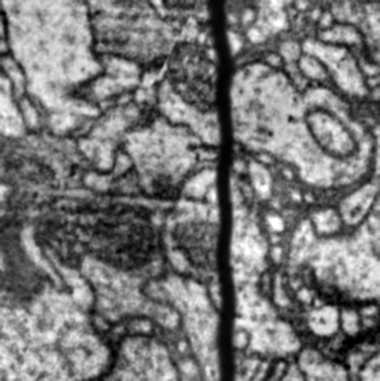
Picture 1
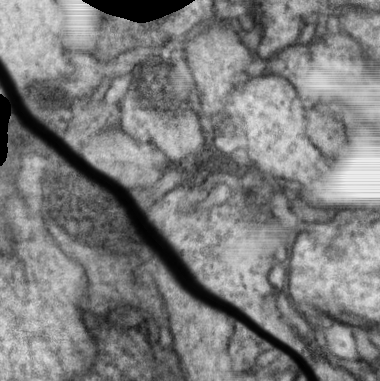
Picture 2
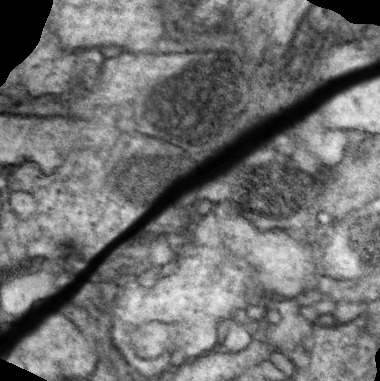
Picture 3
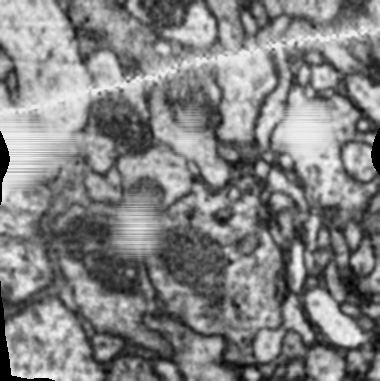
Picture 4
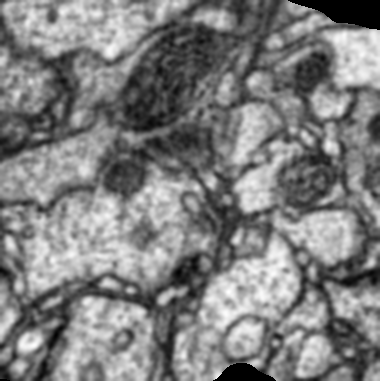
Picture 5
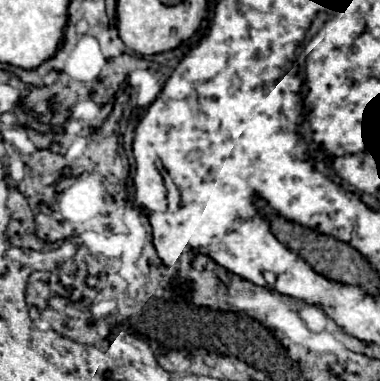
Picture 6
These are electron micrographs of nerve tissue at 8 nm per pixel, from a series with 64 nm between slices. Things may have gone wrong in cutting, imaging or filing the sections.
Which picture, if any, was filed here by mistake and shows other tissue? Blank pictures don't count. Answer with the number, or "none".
6

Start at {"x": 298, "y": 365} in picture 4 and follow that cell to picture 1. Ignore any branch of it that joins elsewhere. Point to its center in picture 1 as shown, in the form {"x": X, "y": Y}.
{"x": 265, "y": 370}

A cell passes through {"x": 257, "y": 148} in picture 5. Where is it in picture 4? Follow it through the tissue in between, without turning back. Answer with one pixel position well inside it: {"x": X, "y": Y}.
{"x": 152, "y": 182}

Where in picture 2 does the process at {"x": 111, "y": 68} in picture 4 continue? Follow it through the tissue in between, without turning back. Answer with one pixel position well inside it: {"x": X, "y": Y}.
{"x": 42, "y": 103}

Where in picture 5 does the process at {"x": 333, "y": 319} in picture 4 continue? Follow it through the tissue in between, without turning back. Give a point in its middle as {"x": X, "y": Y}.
{"x": 26, "y": 346}

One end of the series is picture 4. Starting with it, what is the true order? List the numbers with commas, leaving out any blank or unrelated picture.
4, 3, 1, 2, 5

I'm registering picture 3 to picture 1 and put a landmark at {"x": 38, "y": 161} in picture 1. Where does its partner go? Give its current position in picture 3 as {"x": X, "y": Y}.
{"x": 300, "y": 77}

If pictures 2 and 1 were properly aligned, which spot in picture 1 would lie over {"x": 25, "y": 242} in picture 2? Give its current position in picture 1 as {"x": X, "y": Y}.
{"x": 19, "y": 262}

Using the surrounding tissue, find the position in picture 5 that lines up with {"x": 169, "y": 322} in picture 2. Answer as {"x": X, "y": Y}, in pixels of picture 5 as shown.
{"x": 49, "y": 141}

